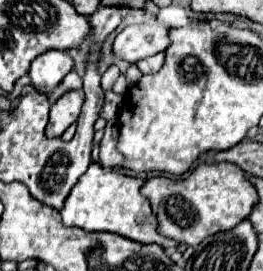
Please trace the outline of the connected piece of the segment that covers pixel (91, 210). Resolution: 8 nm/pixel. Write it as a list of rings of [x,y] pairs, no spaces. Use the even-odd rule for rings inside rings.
[[[91,162],[89,170],[69,192],[63,208],[59,210],[65,226],[79,226],[87,232],[115,232],[143,244],[161,244],[163,248],[177,246],[177,242],[157,232],[157,222],[145,196],[141,196],[143,178],[121,174],[119,168],[105,168],[101,162]]]

